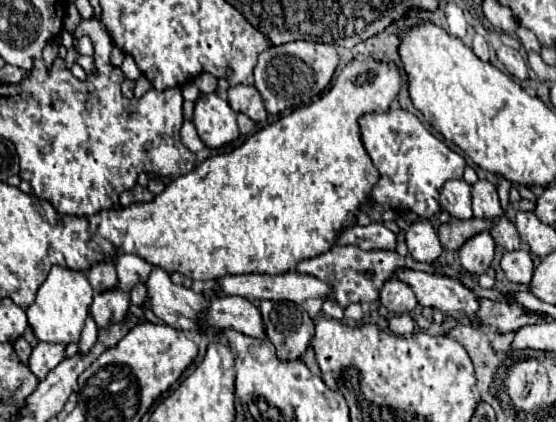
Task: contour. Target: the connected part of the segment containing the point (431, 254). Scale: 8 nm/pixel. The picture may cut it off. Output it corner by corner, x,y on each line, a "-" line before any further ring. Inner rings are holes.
429,221
413,223
407,229
405,241
407,241
409,253
411,253
411,257
415,261
433,263
443,251
443,247
439,243
439,237
437,237
437,231
435,231
435,227

